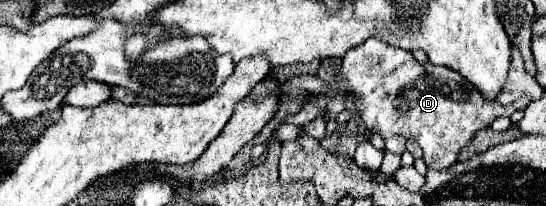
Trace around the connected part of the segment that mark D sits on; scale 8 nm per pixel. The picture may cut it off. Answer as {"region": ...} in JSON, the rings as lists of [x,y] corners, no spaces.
{"region":[[[376,37],[366,39],[342,57],[336,81],[342,93],[354,97],[354,109],[368,131],[384,139],[402,135],[418,143],[428,169],[450,167],[476,131],[490,127],[498,117],[510,117],[514,109],[524,109],[530,103],[520,99],[514,105],[502,107],[498,101],[486,101],[460,73],[442,65],[422,65],[410,51],[386,45]]]}

